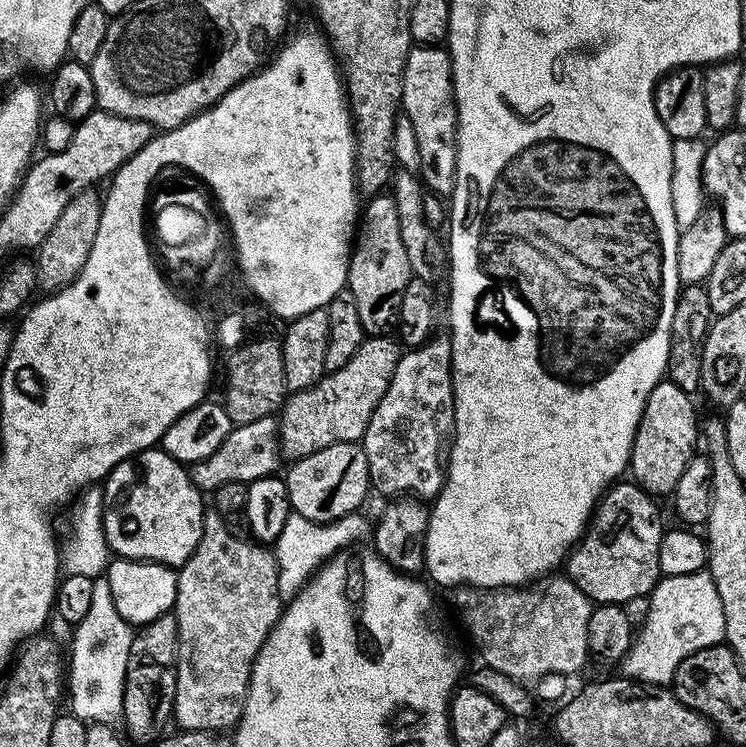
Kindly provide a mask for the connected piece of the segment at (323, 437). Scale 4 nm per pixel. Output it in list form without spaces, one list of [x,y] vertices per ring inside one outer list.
[[[391,335],[369,336],[358,346],[358,354],[342,366],[342,370],[324,375],[312,388],[291,393],[284,401],[284,407],[278,413],[280,429],[280,450],[289,461],[295,462],[322,450],[331,444],[355,444],[363,441],[366,426],[370,426],[370,418],[374,418],[374,410],[378,402],[382,402],[382,394],[386,394],[386,386],[390,386],[390,378],[394,378],[394,366],[400,361],[402,348]]]

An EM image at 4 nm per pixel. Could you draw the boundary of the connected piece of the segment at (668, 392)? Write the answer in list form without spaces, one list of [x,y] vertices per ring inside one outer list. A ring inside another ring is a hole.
[[[666,378],[656,384],[646,398],[646,406],[642,410],[642,418],[632,443],[630,476],[649,494],[670,494],[674,486],[678,486],[678,478],[682,470],[686,470],[686,462],[690,462],[697,451],[698,420],[696,424],[696,408],[692,400],[689,393],[678,390],[678,386]]]

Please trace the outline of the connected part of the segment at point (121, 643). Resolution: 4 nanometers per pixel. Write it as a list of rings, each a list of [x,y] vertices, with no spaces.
[[[95,577],[89,613],[73,629],[66,672],[71,713],[85,723],[115,727],[123,721],[126,664],[129,662],[133,635],[133,627],[125,622],[114,606],[108,578]]]

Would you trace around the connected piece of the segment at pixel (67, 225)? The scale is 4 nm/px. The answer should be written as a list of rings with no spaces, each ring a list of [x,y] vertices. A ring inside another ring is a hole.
[[[96,190],[79,192],[62,210],[58,222],[54,222],[54,230],[46,234],[35,253],[36,282],[39,291],[44,294],[59,292],[61,288],[70,286],[78,274],[82,274],[82,266],[86,266],[86,258],[90,258],[90,250],[94,247],[94,237],[98,235],[98,226],[102,222],[102,196]]]

